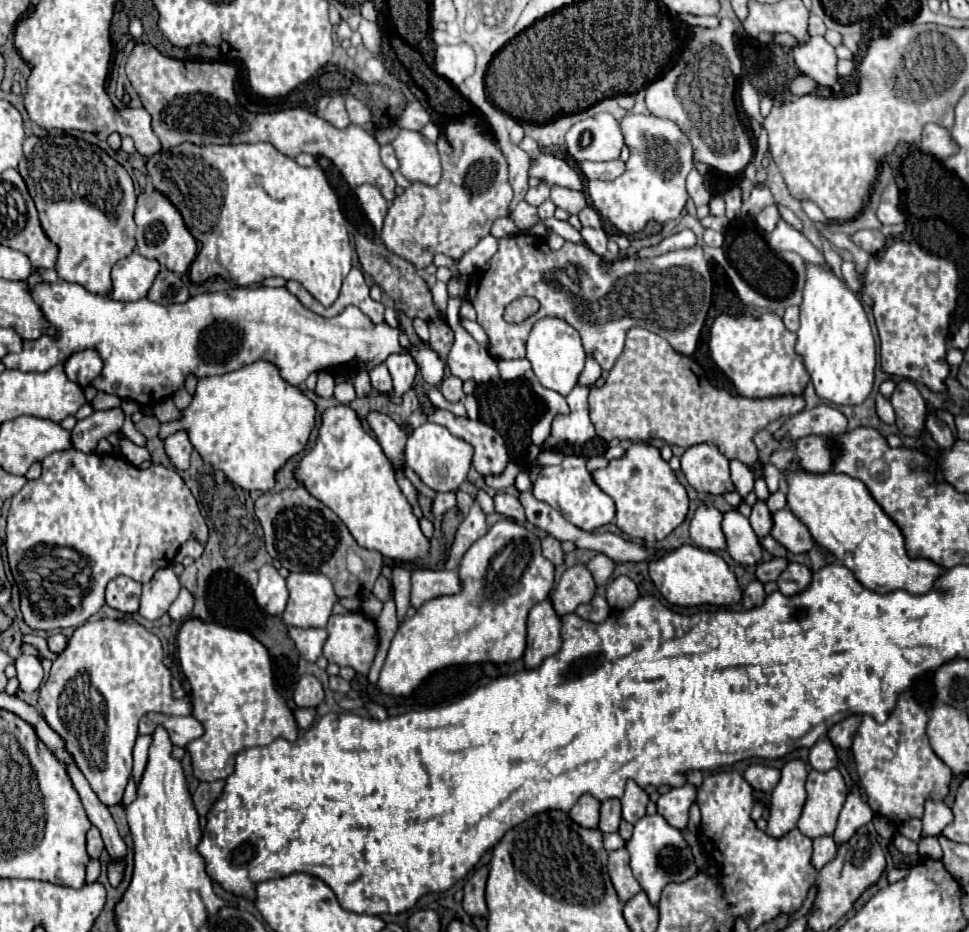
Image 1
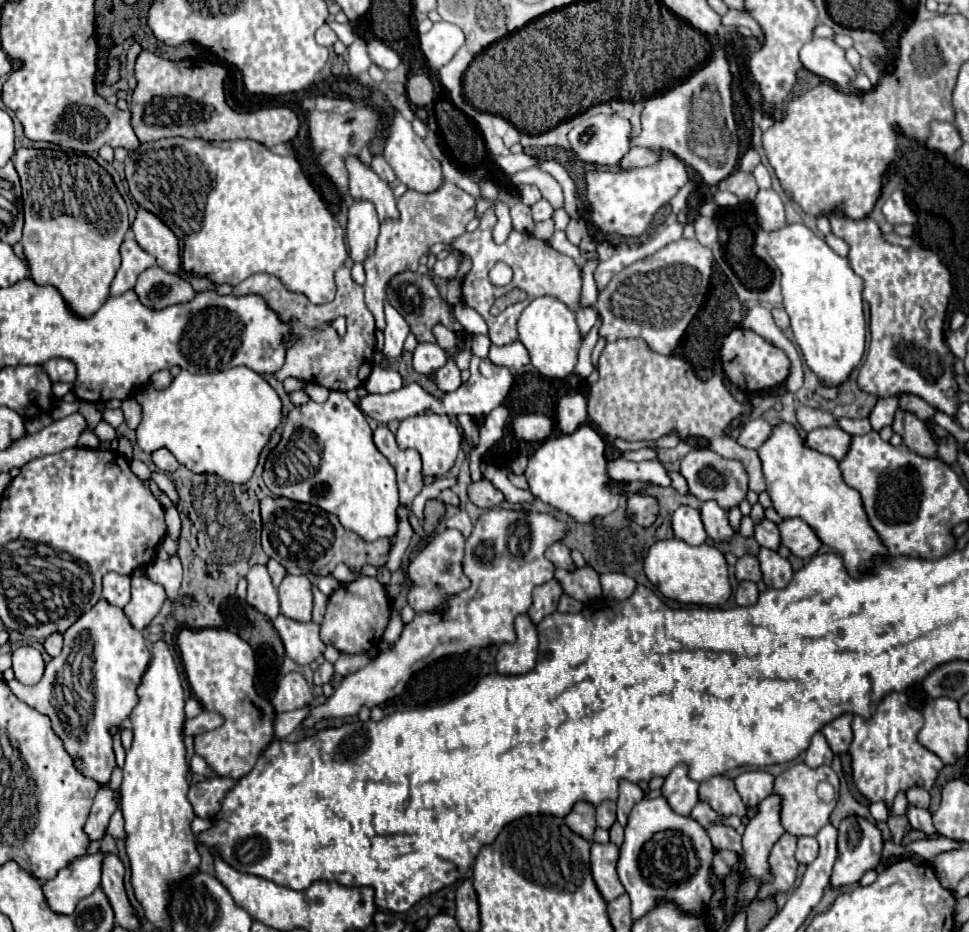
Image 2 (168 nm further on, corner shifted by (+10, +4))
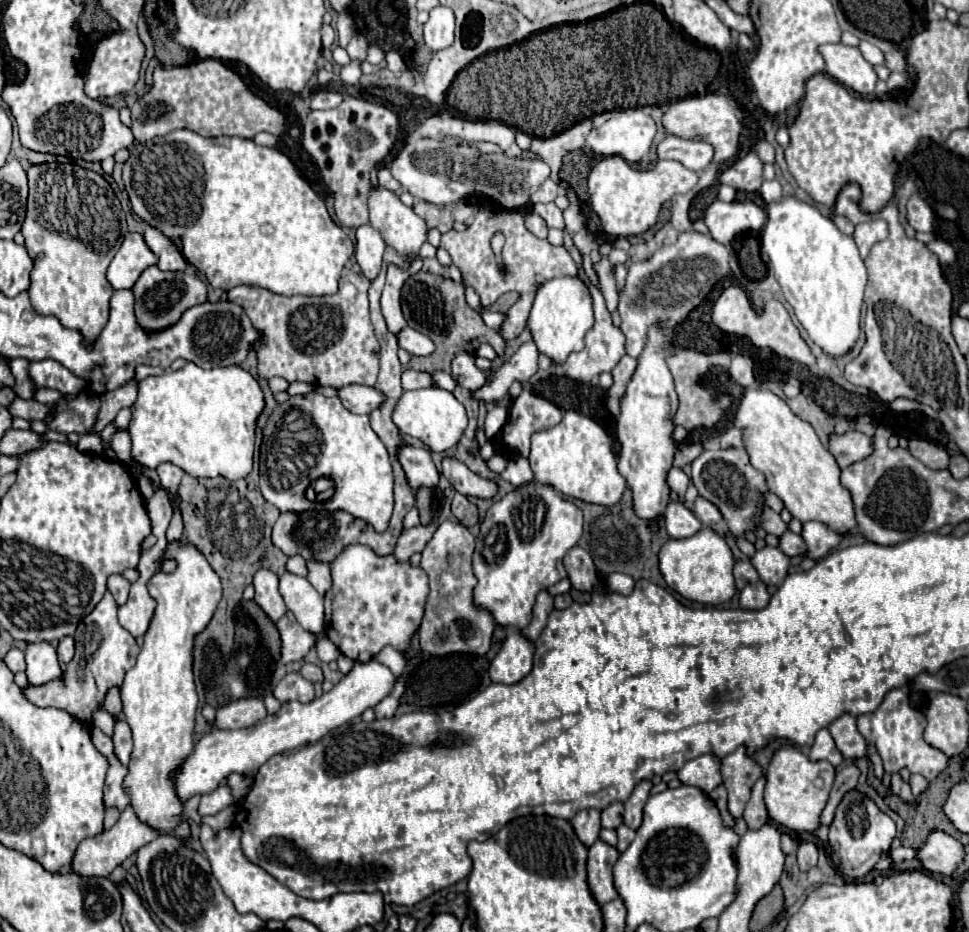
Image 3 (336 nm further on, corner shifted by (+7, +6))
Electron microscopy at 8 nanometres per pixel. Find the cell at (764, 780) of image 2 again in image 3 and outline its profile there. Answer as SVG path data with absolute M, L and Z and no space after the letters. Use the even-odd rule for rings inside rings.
M761 776L753 788L751 788L751 800L747 802L747 808L745 808L745 822L749 824L749 828L759 828L763 826L767 820L769 820L769 814L767 814L767 808L765 808L765 800L763 800L763 792L765 792L765 776Z

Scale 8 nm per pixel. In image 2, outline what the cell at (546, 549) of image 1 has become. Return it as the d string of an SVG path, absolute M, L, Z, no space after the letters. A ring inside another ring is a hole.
M556 542L552 544L548 550L546 550L546 558L556 566L556 568L566 568L566 570L574 570L574 562L572 562L572 556L570 556L570 548L564 546L562 542Z

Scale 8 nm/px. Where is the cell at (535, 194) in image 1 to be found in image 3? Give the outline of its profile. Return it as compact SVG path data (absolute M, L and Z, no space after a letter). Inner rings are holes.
M545 180L543 186L531 196L531 202L551 202L559 194L559 186L553 180Z

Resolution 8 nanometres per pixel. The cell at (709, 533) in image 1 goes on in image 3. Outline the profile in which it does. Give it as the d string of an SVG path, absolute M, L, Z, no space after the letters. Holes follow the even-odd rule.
M671 502L665 510L665 528L669 538L689 538L701 530L697 516L683 504Z

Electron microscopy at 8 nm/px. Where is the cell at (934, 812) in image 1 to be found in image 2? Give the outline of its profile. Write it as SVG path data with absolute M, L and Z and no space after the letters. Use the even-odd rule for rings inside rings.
M914 786L912 790L908 790L906 796L908 796L908 802L910 802L910 804L920 806L920 808L928 808L928 804L930 804L930 794L928 794L928 790L924 790L924 788L920 788L920 786Z

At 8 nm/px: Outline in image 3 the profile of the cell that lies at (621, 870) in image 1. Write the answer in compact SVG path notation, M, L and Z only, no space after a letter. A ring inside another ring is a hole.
M597 840L593 846L589 846L589 858L587 858L587 880L589 888L599 904L611 902L619 898L619 892L613 886L613 864L619 858L617 848Z

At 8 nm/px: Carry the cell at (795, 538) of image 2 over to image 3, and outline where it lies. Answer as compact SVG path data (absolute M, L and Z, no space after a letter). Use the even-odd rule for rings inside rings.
M805 522L801 536L807 544L805 556L811 560L821 560L841 540L841 536L837 532L833 532L831 528L827 528L821 522Z

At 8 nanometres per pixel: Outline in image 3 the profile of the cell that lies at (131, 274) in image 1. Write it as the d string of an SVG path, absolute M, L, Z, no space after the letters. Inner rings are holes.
M127 234L121 248L109 264L107 280L111 282L113 290L133 288L141 272L153 264L157 264L157 256L147 248L143 236Z

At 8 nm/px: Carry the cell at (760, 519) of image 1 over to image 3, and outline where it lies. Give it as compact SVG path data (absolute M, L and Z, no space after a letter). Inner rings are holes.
M785 530L779 536L779 550L785 552L787 556L801 556L805 552L805 542L799 534L793 534L793 532Z

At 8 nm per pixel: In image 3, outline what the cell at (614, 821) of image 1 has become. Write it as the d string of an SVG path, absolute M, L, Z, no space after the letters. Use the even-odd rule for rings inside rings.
M613 802L605 810L601 810L601 826L603 828L617 828L619 824L623 824L621 814L623 814L623 804L621 802Z

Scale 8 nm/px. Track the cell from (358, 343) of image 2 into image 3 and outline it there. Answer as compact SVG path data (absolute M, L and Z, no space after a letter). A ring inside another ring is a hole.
M349 268L341 272L339 292L333 296L281 296L267 288L259 286L235 286L227 292L229 300L243 306L247 316L265 334L267 344L255 346L259 358L259 376L273 378L283 376L289 382L309 382L313 386L333 386L343 388L349 384L365 384L373 386L379 374L379 342L369 318L369 302L367 302L369 280L363 274L355 274Z

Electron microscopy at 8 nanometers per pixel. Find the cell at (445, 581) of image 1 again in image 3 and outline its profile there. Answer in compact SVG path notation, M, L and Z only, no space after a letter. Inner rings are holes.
M441 522L433 538L427 542L421 558L421 568L429 576L431 592L425 600L425 614L417 632L423 652L433 656L445 656L453 652L483 656L489 650L491 634L495 628L493 616L473 606L471 592L475 586L475 574L471 572L471 554L475 538L461 522Z

